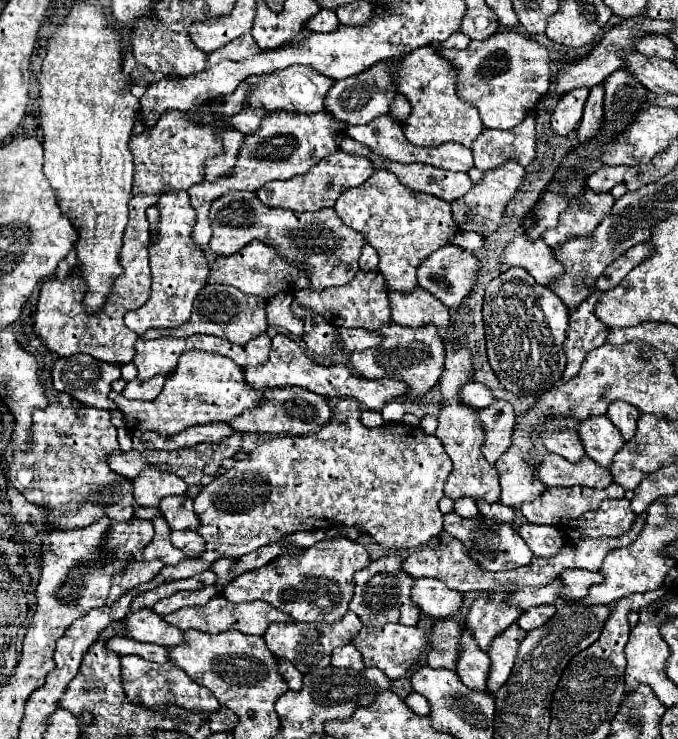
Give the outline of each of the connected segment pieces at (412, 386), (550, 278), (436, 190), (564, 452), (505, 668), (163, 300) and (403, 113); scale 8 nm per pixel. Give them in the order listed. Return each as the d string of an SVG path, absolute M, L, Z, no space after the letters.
M392 323L380 329L388 333L388 337L384 337L384 341L380 343L380 349L386 349L386 351L370 351L370 349L354 351L350 357L352 367L364 379L390 377L390 379L398 379L406 383L408 385L404 395L406 403L418 403L434 385L438 385L440 375L444 371L444 345L440 335L430 325L426 329L412 329L412 327L400 327Z
M520 235L514 237L504 249L500 261L508 263L510 267L524 267L536 279L536 283L546 287L564 275L564 265L556 259L552 247L548 247L542 239L526 241L520 239Z
M344 137L344 141L340 143L340 149L344 149L346 153L352 153L352 155L368 157L368 159L372 159L374 169L388 169L398 177L398 181L402 185L408 185L414 191L436 195L444 201L456 201L456 199L464 197L472 187L468 173L454 173L454 171L446 171L446 169L428 167L422 163L404 165L404 163L386 161L384 157L372 153L366 145L356 143L352 137Z
M566 429L566 431L548 431L542 435L544 445L548 447L548 451L566 457L572 463L582 461L582 457L586 455L586 449L578 437L576 431Z
M512 623L504 633L500 633L496 637L496 641L492 641L492 645L488 649L488 657L492 661L490 675L488 675L488 691L490 693L496 693L510 677L512 665L516 661L518 649L520 649L520 641L524 637L526 637L526 633L518 627L518 623Z
M166 191L166 193L162 193L160 201L158 201L158 209L160 209L158 241L148 247L150 269L152 269L152 295L150 295L148 303L144 303L142 307L138 307L134 311L128 311L124 315L126 327L132 329L138 335L144 335L152 327L180 327L180 325L184 325L192 315L192 303L194 303L198 291L206 285L208 273L210 273L204 251L202 249L192 249L192 241L188 241L188 237L192 235L192 225L196 223L196 213L194 213L194 209L188 201L188 193L186 191Z
M400 95L400 97L396 97L396 101L392 103L392 113L390 113L390 117L392 117L394 121L398 121L398 123L404 123L404 121L408 119L410 112L410 102L404 95Z

